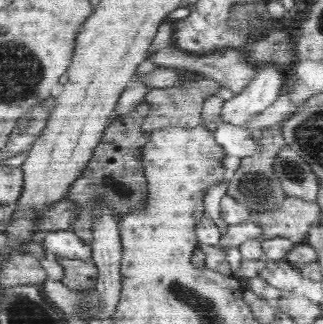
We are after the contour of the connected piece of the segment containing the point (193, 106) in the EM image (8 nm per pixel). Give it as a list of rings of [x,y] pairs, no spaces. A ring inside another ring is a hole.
[[[196,73],[196,75],[192,75],[192,78],[180,79],[180,83],[174,83],[172,86],[151,88],[145,95],[144,102],[148,105],[148,113],[142,124],[142,132],[149,135],[152,130],[162,126],[185,128],[198,126],[201,123],[203,103],[206,97],[214,95],[220,86],[218,80]]]

